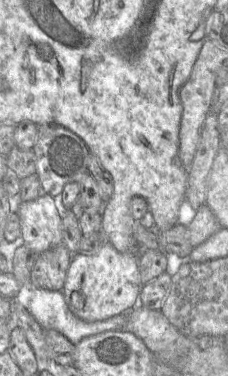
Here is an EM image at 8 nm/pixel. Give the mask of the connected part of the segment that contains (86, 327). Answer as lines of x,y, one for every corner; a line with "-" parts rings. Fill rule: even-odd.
33,288
28,311
43,329
63,334
73,344
107,331
124,330
127,313
107,320
87,322
77,318
68,308
62,291

